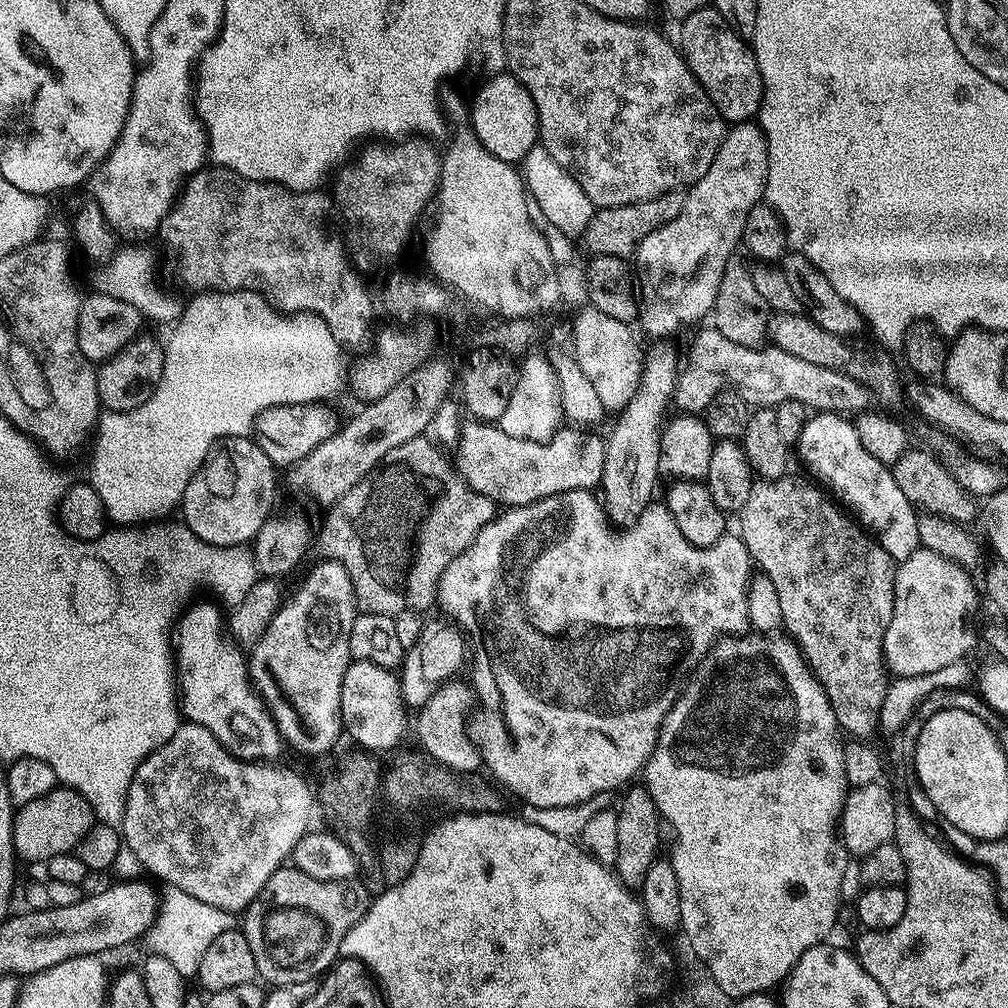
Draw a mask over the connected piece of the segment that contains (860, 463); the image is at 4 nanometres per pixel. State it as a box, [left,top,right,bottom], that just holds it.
[799,411,920,562]

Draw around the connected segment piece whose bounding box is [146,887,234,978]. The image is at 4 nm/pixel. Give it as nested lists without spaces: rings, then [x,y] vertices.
[[[169,887],[168,893],[163,893],[160,911],[155,923],[146,933],[146,940],[152,943],[151,951],[157,956],[168,959],[185,978],[195,977],[202,954],[210,947],[210,942],[218,938],[218,934],[233,931],[233,913],[222,910],[218,906],[206,906],[206,902],[198,902],[198,898],[190,898],[182,890]]]

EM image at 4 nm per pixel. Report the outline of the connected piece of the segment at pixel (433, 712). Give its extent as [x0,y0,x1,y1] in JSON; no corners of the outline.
[416,682,482,773]

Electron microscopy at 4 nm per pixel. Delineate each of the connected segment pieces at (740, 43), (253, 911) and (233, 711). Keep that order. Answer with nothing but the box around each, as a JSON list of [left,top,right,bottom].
[[678,6,764,125],[242,866,369,988],[174,608,282,761]]

